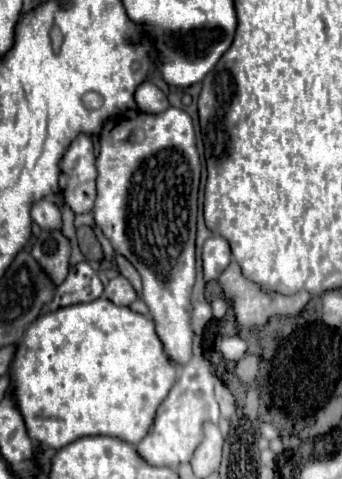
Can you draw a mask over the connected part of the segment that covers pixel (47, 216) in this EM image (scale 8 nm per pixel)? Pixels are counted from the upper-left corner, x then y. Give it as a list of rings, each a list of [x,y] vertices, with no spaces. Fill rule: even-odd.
[[[38,200],[36,204],[32,204],[32,220],[44,228],[44,230],[60,230],[62,228],[62,220],[60,220],[60,208],[54,204],[54,200]]]

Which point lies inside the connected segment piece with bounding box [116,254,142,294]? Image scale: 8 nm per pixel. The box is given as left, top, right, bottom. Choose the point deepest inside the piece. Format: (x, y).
(126, 269)

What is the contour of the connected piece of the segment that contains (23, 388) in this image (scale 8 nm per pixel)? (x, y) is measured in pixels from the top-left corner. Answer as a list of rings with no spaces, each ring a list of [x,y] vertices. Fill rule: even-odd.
[[[108,298],[72,304],[36,318],[24,332],[10,368],[14,398],[30,438],[56,450],[82,436],[96,434],[114,436],[136,446],[148,434],[154,414],[168,396],[178,372],[180,366],[164,356],[164,344],[160,344],[160,338],[156,336],[152,318],[130,310],[128,306],[116,306]]]

